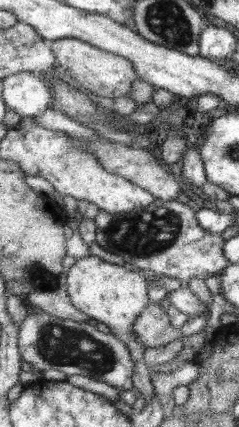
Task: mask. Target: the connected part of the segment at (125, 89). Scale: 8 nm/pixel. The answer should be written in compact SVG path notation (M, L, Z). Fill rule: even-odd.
M57 39L53 41L51 50L55 55L55 64L63 72L70 74L82 89L86 89L99 97L130 96L133 82L140 80L136 67L129 59L114 55L93 44L84 43L81 39Z

